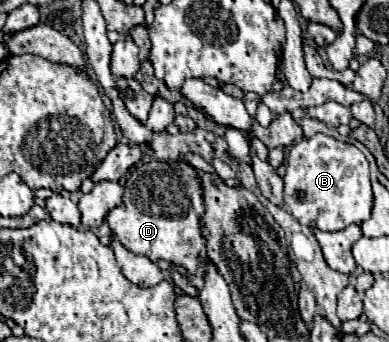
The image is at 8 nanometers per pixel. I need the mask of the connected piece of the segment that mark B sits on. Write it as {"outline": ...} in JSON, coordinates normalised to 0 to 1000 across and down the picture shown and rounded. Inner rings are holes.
{"outline":[[[823,389],[756,418],[735,465],[730,588],[735,611],[776,658],[817,664],[823,675],[874,675],[900,652],[925,658],[951,635],[959,602],[946,471],[936,447],[905,418]]]}

